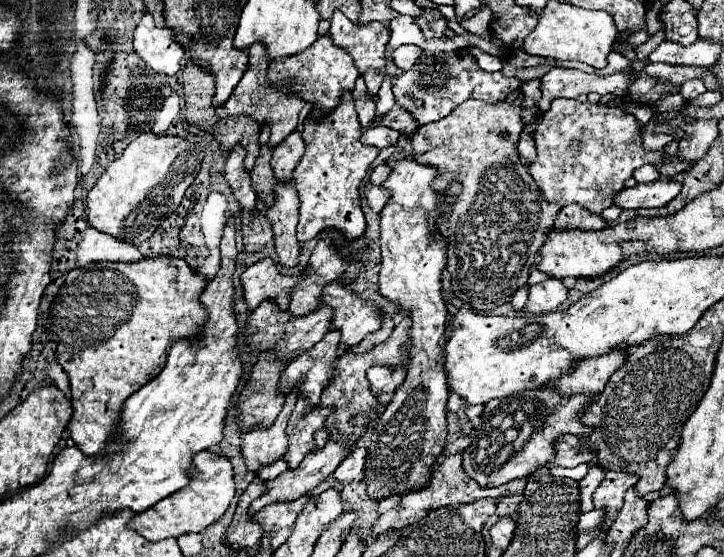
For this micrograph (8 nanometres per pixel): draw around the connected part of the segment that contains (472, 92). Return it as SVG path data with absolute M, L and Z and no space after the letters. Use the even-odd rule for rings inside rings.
M458 49L458 51L450 51L450 53L422 51L412 69L402 71L402 75L392 77L392 91L394 91L396 103L418 121L418 127L444 119L466 99L498 103L516 89L520 89L520 83L516 77L490 75L490 73L482 71L476 63L476 57L468 49ZM414 99L422 99L424 105L414 107Z

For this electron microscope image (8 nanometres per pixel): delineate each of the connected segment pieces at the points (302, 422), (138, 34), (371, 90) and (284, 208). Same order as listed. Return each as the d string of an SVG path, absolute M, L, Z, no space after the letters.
M304 399L296 401L296 409L290 415L288 431L286 431L288 449L282 457L288 465L288 469L296 469L308 453L316 451L312 435L316 429L324 427L324 421L330 413L332 413L332 407L326 407L326 409L310 407L310 411L306 411L306 401Z
M144 13L144 17L140 19L134 31L132 45L140 59L156 73L176 75L180 71L180 61L184 57L182 47L174 43L174 33L168 27L158 29L154 25L150 13Z
M334 11L332 21L330 21L330 39L336 47L342 47L350 53L350 57L354 59L354 65L358 67L358 71L360 71L360 75L368 87L368 95L374 97L380 89L384 75L386 75L384 51L386 51L386 43L388 43L388 29L382 27L382 23L356 25L356 23L350 23L350 19L346 19L340 11Z
M276 183L274 187L274 205L266 213L272 231L274 231L274 247L278 255L278 263L284 267L296 267L298 259L298 241L296 241L296 225L298 225L298 195L294 191L294 183Z

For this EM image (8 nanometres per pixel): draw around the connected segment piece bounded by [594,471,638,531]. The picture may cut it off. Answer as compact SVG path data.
M608 471L600 487L594 491L594 507L602 507L606 511L606 517L602 521L602 531L610 529L610 523L616 519L622 503L624 503L624 493L634 487L638 477L634 475L622 475Z

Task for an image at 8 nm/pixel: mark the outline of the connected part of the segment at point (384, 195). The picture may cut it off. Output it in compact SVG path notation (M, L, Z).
M368 183L368 185L366 185L366 199L368 199L368 205L370 205L376 213L380 213L382 207L384 207L384 205L388 203L388 199L390 199L390 191L384 189L382 185L378 187L378 185Z

